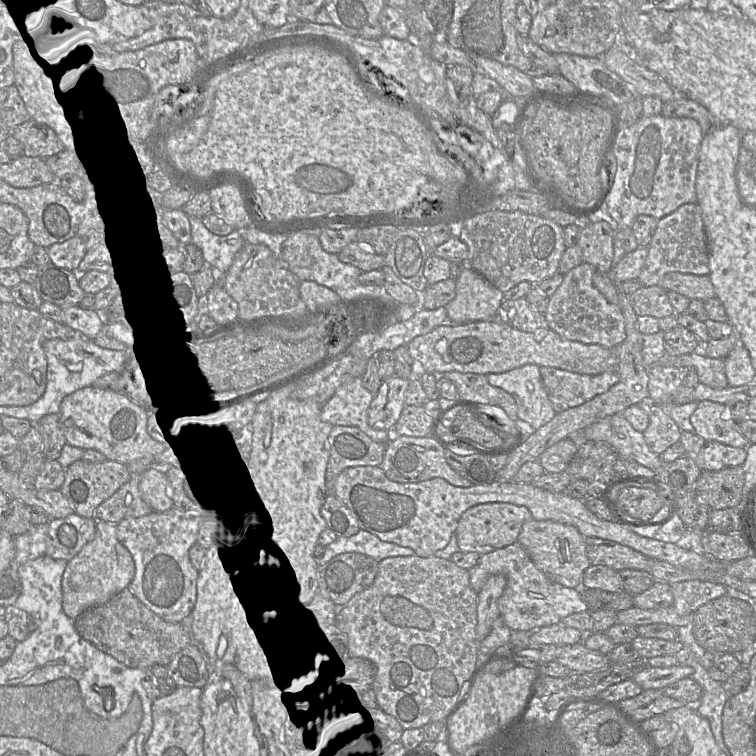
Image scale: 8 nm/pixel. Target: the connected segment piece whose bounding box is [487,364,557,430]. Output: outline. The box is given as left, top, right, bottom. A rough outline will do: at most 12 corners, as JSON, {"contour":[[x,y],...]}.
{"contour":[[540,366],[487,374],[538,430],[557,414]]}

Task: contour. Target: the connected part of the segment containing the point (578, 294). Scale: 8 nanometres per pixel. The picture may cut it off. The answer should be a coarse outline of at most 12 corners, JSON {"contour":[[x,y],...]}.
{"contour":[[583,261],[549,298],[549,328],[616,349],[624,315],[594,286]]}

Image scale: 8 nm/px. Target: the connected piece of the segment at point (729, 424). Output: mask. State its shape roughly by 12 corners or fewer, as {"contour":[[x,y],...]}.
{"contour":[[703,400],[690,417],[700,437],[732,447],[752,444],[725,405]]}

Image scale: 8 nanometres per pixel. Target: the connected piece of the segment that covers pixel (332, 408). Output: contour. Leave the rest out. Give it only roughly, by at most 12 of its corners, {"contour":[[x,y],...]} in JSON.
{"contour":[[361,377],[346,381],[322,405],[321,420],[355,426],[372,440],[389,432],[372,428],[374,395]]}

